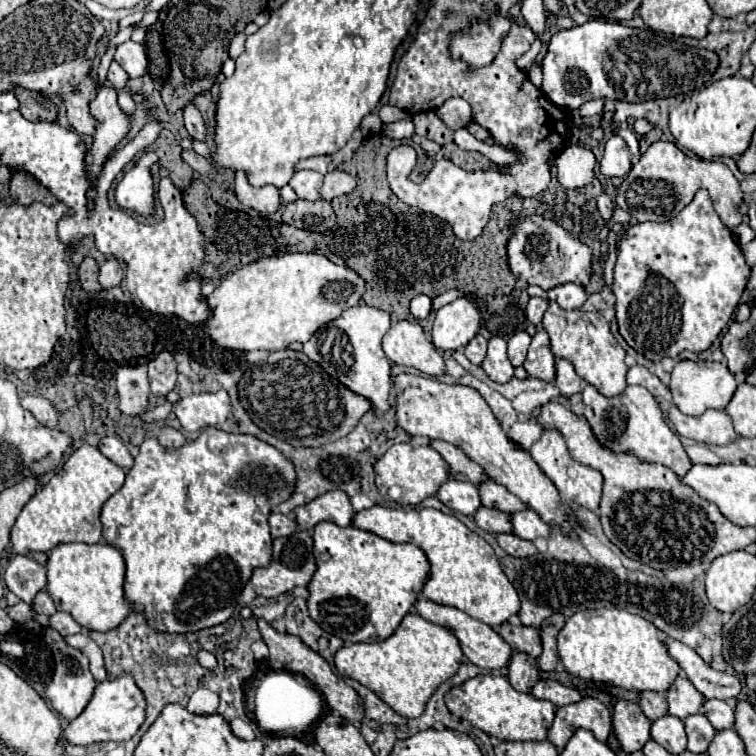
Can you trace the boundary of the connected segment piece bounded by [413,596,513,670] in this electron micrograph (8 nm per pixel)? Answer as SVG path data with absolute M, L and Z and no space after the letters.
M419 596L417 602L413 604L413 612L417 612L419 616L423 616L425 620L429 620L429 622L433 622L433 624L439 624L439 626L449 628L449 630L457 636L457 640L459 640L459 644L461 644L461 650L463 650L465 658L467 658L471 664L475 664L475 666L479 666L479 668L485 668L485 670L495 670L495 668L503 668L503 666L509 664L511 654L513 654L511 646L509 646L507 642L503 642L503 638L499 638L499 634L497 634L493 628L489 628L487 624L483 624L483 622L479 622L479 620L467 616L467 614L461 612L459 608L435 604L435 602L431 602L431 600Z

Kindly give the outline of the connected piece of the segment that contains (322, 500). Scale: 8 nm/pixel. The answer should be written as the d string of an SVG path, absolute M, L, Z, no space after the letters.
M343 490L325 492L319 498L303 506L297 506L293 512L295 512L295 522L301 530L311 530L315 524L323 520L331 520L337 526L351 526L351 520L355 516L349 498Z

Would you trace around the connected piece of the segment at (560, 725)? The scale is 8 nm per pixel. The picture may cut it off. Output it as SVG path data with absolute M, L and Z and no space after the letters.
M581 698L575 704L557 708L547 740L555 744L557 750L563 750L577 728L591 730L597 740L605 742L611 732L611 714L607 706L595 698Z

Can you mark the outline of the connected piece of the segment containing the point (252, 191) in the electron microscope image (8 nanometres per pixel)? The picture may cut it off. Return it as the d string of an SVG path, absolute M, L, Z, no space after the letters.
M243 172L235 174L235 194L241 204L255 208L259 214L273 214L281 206L279 190L275 186L253 188Z

